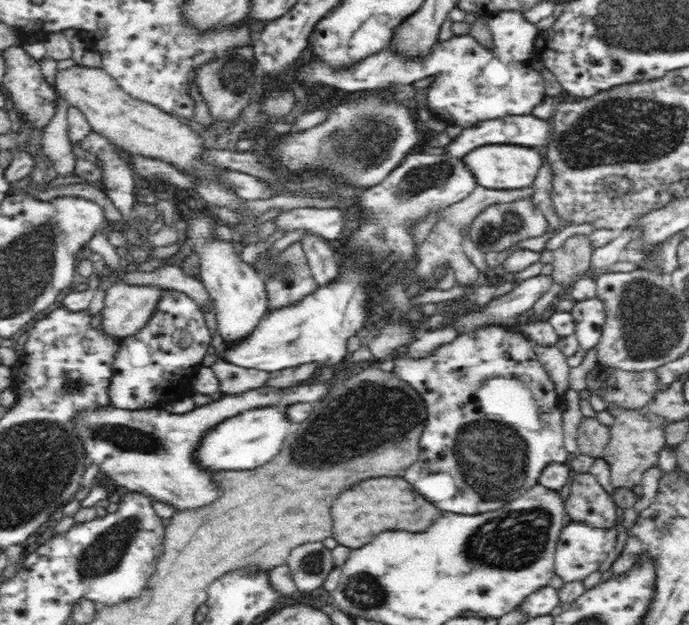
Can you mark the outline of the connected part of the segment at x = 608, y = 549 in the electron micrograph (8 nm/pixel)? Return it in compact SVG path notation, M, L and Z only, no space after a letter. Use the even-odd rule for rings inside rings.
M618 511L614 524L610 528L590 528L583 522L571 519L566 526L562 527L556 547L555 574L558 574L564 582L572 582L586 578L591 572L598 570L600 564L614 550L618 544L620 528L622 528L622 511Z

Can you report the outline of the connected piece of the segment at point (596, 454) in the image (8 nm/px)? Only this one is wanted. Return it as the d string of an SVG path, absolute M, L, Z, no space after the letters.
M594 417L581 418L578 423L578 453L594 459L601 459L606 444L609 442L609 428Z

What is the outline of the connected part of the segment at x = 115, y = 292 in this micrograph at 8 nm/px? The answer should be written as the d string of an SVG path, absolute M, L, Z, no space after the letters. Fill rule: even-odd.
M118 284L110 288L104 302L102 328L123 338L137 334L157 314L169 291L168 287L153 284Z

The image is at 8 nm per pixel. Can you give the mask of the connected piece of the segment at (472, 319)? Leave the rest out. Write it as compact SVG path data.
M539 274L516 285L508 294L489 302L481 312L471 312L458 318L451 326L461 331L474 330L487 322L514 325L520 313L529 313L538 298L542 298L554 284L554 275Z

